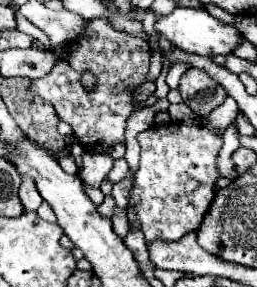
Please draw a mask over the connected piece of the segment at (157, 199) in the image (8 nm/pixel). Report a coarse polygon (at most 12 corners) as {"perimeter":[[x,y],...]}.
{"perimeter":[[172,122],[138,134],[128,220],[146,242],[196,230],[222,138]]}

